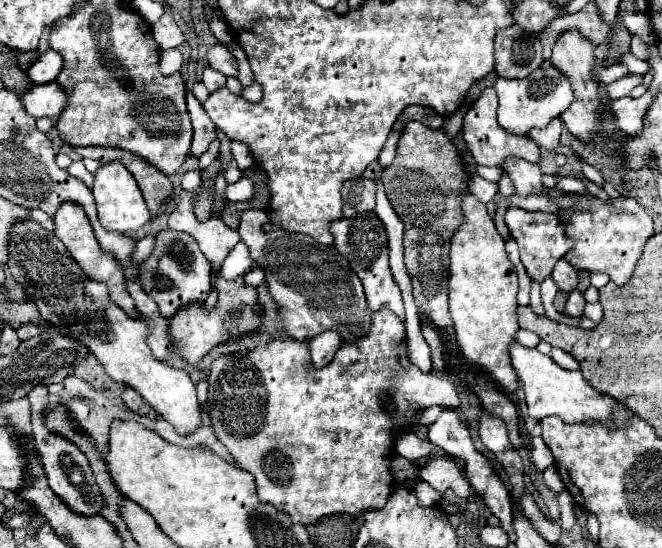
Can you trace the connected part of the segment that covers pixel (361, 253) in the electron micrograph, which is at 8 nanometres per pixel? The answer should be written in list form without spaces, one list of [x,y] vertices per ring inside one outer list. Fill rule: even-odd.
[[[369,211],[369,213],[363,213],[363,215],[351,217],[351,219],[339,219],[331,225],[331,233],[335,237],[335,247],[351,263],[351,269],[359,275],[359,279],[363,283],[369,309],[377,311],[381,305],[387,305],[401,319],[405,319],[401,291],[399,291],[399,285],[395,283],[395,279],[391,275],[391,269],[389,269],[387,229],[383,227],[383,223],[379,223],[379,217],[373,211]]]

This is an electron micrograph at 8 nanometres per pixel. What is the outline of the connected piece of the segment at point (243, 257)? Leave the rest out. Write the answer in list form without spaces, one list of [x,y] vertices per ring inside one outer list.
[[[240,241],[227,255],[221,267],[221,277],[226,280],[237,279],[252,270],[253,261],[250,258],[247,246]]]

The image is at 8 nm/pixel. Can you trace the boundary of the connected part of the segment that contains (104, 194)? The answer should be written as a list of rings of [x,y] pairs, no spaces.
[[[115,161],[115,163],[107,163],[107,165],[99,167],[99,171],[95,173],[93,195],[95,195],[95,203],[97,203],[99,221],[107,231],[133,233],[151,221],[151,213],[141,195],[141,189],[137,187],[135,177],[123,167],[123,163]]]

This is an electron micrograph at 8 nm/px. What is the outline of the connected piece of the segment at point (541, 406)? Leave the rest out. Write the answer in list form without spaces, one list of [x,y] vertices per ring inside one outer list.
[[[513,343],[509,353],[513,369],[517,371],[519,381],[525,389],[529,415],[533,419],[557,415],[565,423],[595,423],[595,425],[607,425],[611,429],[621,429],[637,417],[637,413],[631,411],[623,401],[599,393],[591,383],[585,381],[581,371],[561,369],[549,355],[543,355],[537,349],[527,349],[519,343]]]

